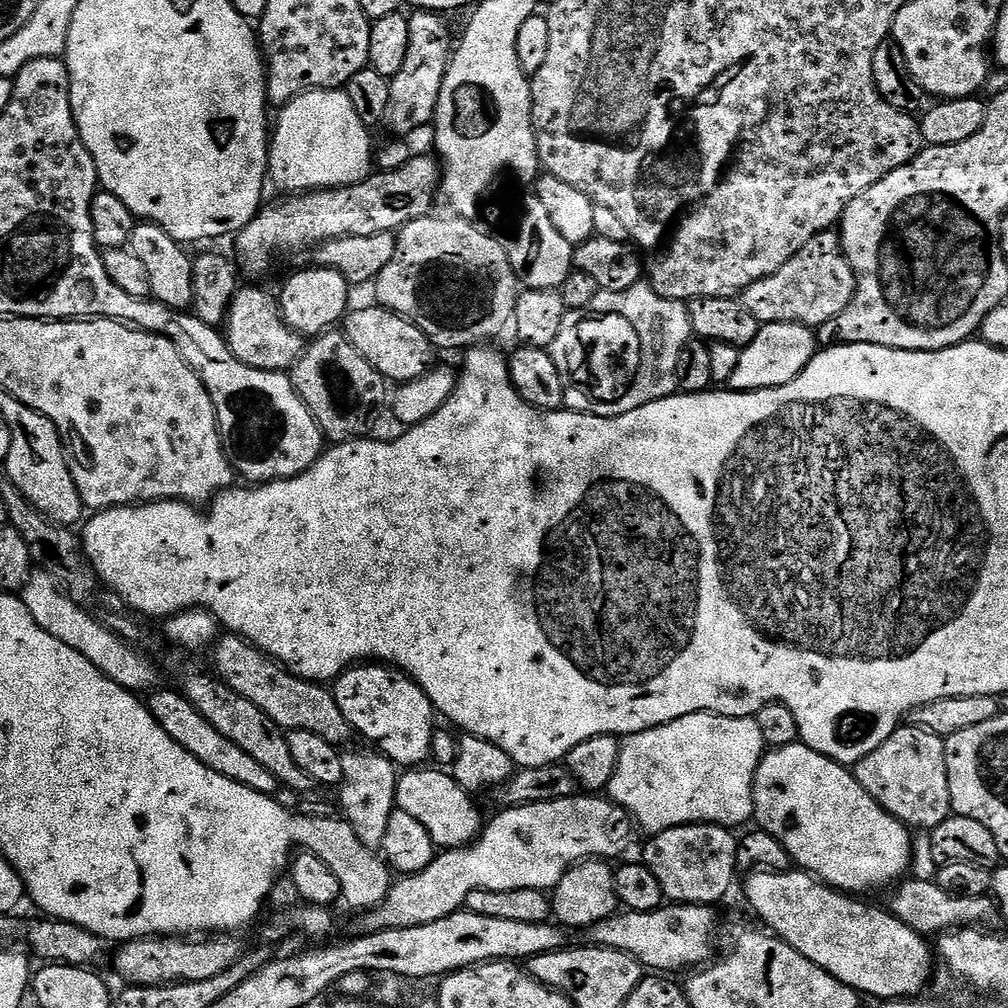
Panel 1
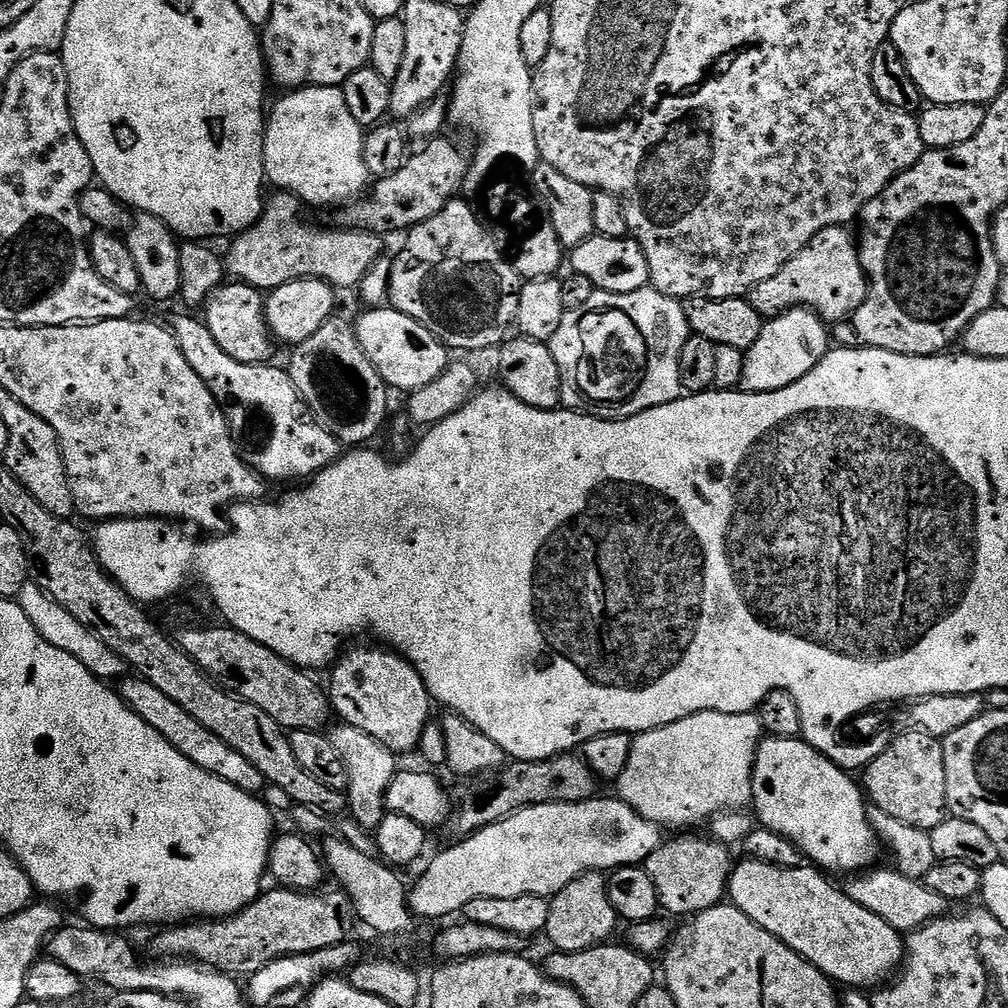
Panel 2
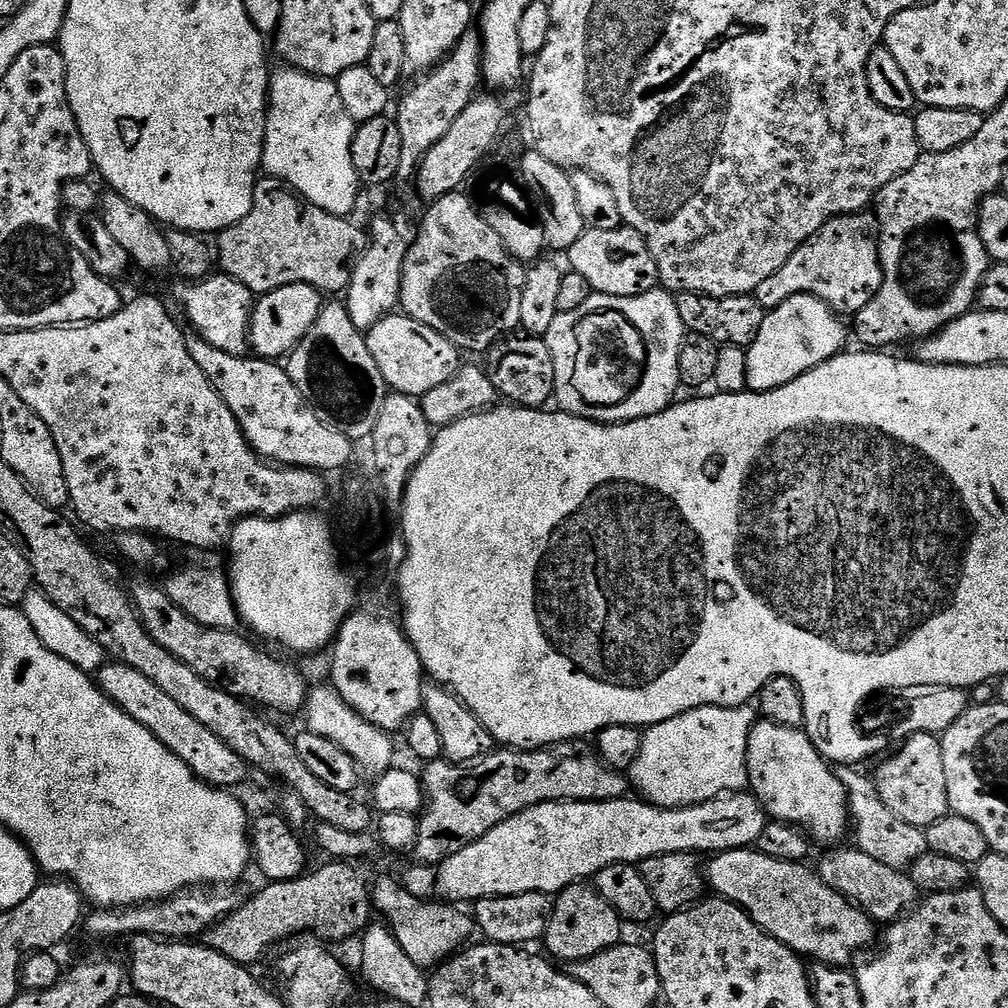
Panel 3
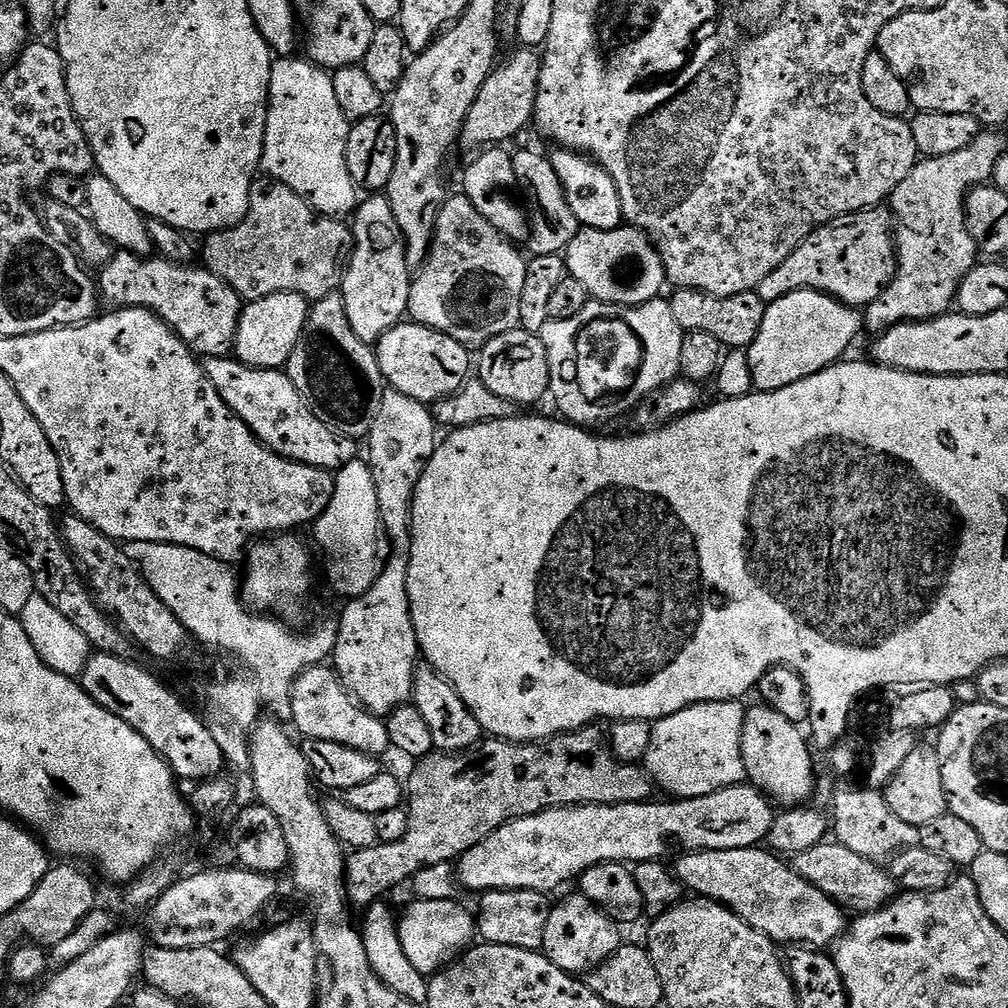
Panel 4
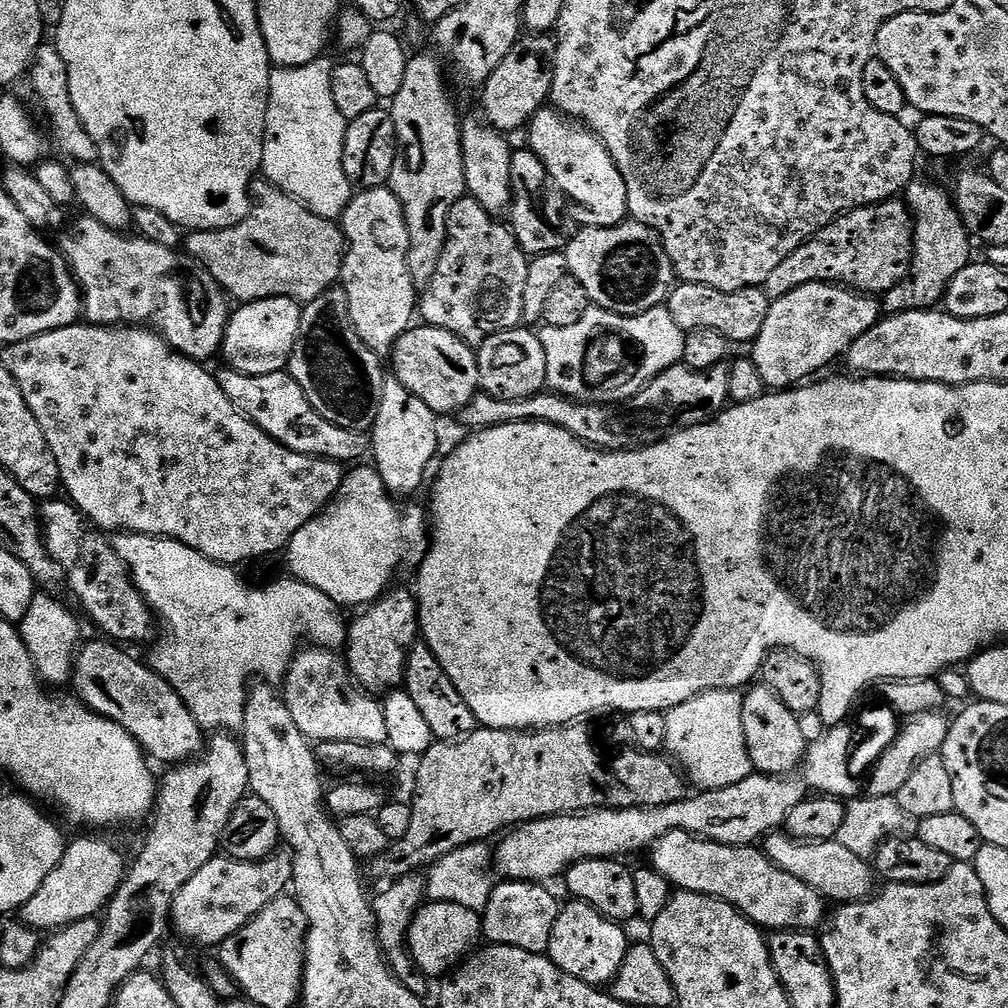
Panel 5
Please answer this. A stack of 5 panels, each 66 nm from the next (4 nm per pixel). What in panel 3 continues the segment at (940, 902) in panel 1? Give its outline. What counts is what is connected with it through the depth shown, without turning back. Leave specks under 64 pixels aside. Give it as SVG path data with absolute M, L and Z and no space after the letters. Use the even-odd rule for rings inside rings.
M856 846L837 847L829 856L820 860L818 874L826 886L842 894L851 904L857 904L873 921L891 922L912 911L918 903L918 889L914 886L911 875L900 871L861 852Z

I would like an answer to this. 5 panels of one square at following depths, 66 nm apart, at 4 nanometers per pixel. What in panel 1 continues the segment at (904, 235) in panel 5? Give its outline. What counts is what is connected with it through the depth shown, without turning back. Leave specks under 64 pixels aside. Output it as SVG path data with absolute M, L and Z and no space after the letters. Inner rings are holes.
M839 231L819 232L782 270L770 274L770 278L758 278L742 294L742 302L754 318L765 324L804 324L810 329L820 330L823 324L831 325L850 306L856 293L856 275L840 245Z

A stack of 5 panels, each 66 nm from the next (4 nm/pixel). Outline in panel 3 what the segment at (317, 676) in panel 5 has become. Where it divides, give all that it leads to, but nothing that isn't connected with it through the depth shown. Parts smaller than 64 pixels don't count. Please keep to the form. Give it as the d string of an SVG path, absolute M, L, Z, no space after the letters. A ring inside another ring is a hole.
M324 682L321 688L313 687L308 694L306 713L308 712L307 731L314 734L322 734L322 738L330 738L330 742L338 742L350 758L360 767L365 777L375 778L393 767L396 756L396 744L389 733L384 732L378 726L366 722L338 694L338 690L332 687L331 683Z

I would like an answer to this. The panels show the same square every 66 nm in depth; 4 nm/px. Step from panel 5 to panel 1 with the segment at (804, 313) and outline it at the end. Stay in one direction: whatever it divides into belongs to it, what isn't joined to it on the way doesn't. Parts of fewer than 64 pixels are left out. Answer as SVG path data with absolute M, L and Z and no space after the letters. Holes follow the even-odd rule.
M765 324L754 338L742 349L738 358L738 367L734 378L730 378L727 387L733 392L757 392L763 388L786 386L811 361L818 351L817 333L804 324Z

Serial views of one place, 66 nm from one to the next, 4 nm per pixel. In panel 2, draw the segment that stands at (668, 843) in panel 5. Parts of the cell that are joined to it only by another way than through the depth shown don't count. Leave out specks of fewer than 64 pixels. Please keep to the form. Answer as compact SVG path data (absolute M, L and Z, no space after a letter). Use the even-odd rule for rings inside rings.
M747 858L741 861L733 867L728 878L727 895L731 903L742 909L746 918L762 926L762 930L774 934L774 938L810 961L829 980L837 985L848 984L844 986L852 990L872 990L891 981L901 971L906 960L905 937L894 930L890 922L882 922L878 914L870 914L866 906L858 906L843 887L835 888L823 871L812 866L779 868Z

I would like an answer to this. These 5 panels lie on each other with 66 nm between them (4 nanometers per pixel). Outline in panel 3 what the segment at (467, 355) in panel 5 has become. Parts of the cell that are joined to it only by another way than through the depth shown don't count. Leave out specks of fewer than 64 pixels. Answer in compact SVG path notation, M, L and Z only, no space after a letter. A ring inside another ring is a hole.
M403 314L383 316L374 327L367 329L366 339L370 354L374 354L374 362L378 362L378 370L382 370L382 378L393 393L402 396L422 397L426 390L435 390L442 386L442 382L450 382L450 378L454 378L462 367L462 352L454 346L454 342L442 338L438 330L430 330L430 326L422 326L422 322Z

